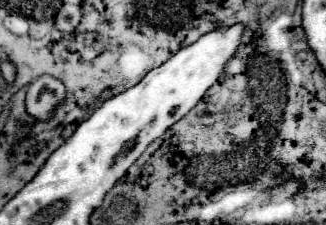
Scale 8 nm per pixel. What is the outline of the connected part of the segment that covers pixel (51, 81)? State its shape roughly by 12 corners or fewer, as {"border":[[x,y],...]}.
{"border":[[39,76],[27,92],[27,112],[47,120],[65,86]]}

